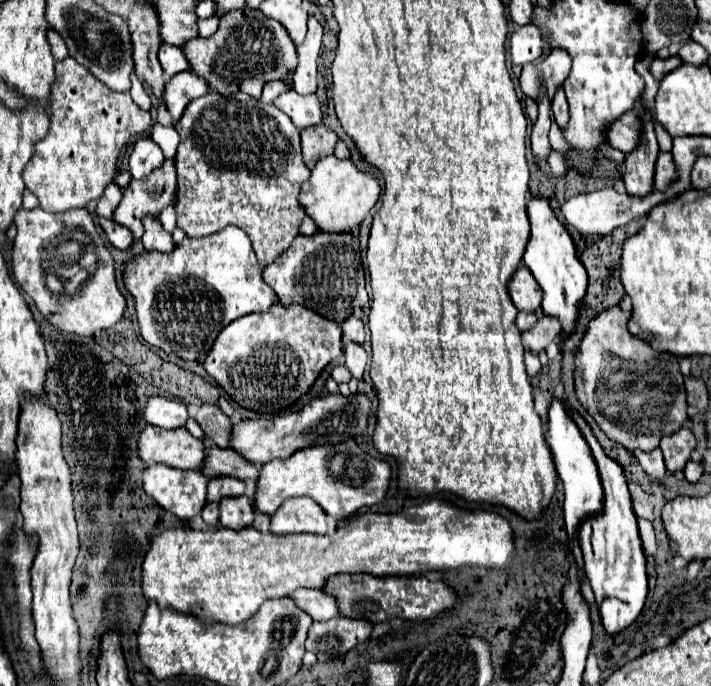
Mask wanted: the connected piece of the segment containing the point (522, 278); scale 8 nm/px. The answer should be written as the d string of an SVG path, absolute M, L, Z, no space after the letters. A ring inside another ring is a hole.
M518 267L508 283L508 295L518 311L536 311L542 301L542 291L528 267Z

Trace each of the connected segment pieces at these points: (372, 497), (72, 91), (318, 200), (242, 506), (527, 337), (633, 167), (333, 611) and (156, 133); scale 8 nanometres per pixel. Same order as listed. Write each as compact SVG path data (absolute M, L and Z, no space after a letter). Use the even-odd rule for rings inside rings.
M314 445L292 453L288 459L274 459L260 469L256 483L254 505L260 513L272 515L284 499L310 497L332 519L348 519L362 507L372 507L384 499L390 483L390 465L380 459L372 459L356 445Z
M72 57L56 63L56 81L50 89L50 131L36 143L36 153L22 179L48 213L84 207L102 195L116 175L116 159L122 147L152 125L150 111L142 111L130 93L118 93L100 83Z
M334 155L322 157L320 163L316 163L310 181L302 185L300 191L300 207L306 211L308 217L314 219L318 231L326 233L354 233L366 215L372 211L380 197L380 185L374 177L364 175L356 169L356 165L350 159L336 159Z
M242 495L242 497L228 497L222 499L220 503L220 519L218 519L226 529L244 529L250 527L254 521L254 509L252 501Z
M544 315L542 319L536 321L536 325L532 329L522 333L522 341L524 341L526 347L532 349L534 355L538 355L558 335L560 335L560 321L556 321L556 317Z
M640 109L640 119L644 121L644 137L640 137L640 145L632 153L626 153L622 171L626 191L636 197L644 197L654 189L654 165L660 153L650 111Z
M296 589L288 597L296 601L298 609L304 609L314 621L328 621L338 615L336 599L326 595L322 589Z
M154 123L152 125L152 131L150 131L150 137L158 143L158 147L164 151L164 157L166 159L174 159L176 155L176 147L178 147L178 133L174 127L164 127L160 123Z

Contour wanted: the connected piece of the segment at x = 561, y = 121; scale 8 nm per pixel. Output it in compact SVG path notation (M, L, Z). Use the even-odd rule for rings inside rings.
M564 89L556 91L556 97L552 99L552 113L554 113L554 121L558 123L560 131L564 131L568 127L568 103L566 103Z

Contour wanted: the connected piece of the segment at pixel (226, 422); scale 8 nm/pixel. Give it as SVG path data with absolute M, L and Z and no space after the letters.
M202 405L200 409L196 409L194 421L202 427L204 435L214 441L214 445L222 449L228 445L232 425L230 425L230 419L220 411L218 405Z

